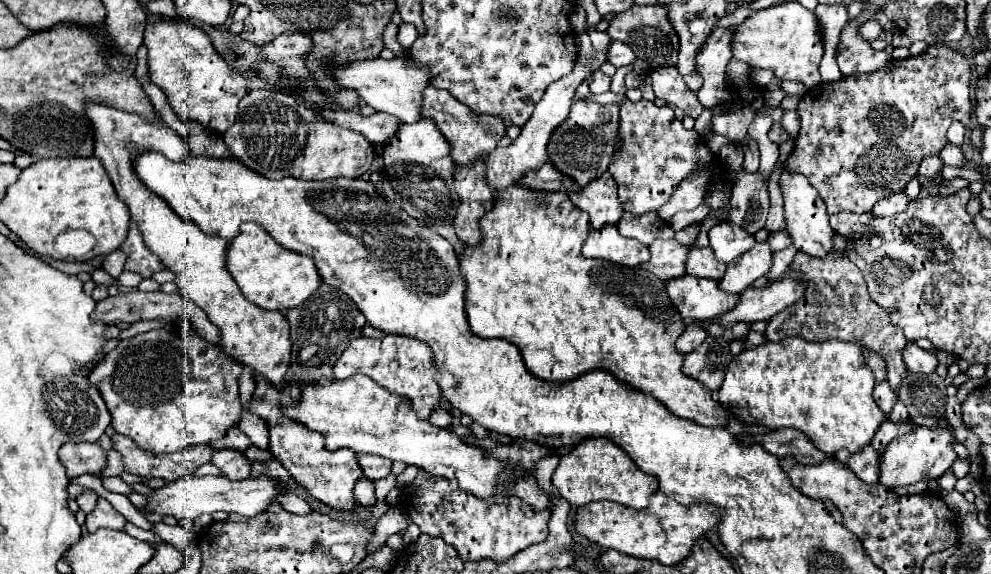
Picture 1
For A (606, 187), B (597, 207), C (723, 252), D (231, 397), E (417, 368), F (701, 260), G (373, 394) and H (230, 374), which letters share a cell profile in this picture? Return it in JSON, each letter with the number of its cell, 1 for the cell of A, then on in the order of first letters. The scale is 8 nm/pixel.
{"A":1,"B":1,"C":2,"D":3,"E":4,"F":5,"G":6,"H":3}

